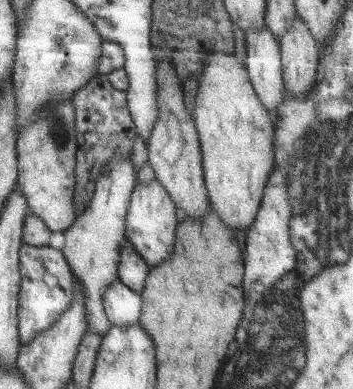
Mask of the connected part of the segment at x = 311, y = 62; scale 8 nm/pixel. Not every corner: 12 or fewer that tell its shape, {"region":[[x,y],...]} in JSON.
{"region":[[298,17],[279,39],[285,90],[312,89],[320,52]]}

